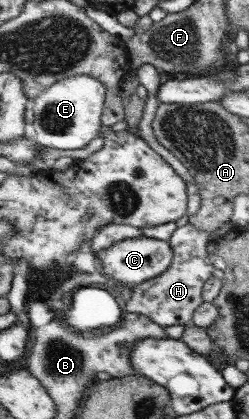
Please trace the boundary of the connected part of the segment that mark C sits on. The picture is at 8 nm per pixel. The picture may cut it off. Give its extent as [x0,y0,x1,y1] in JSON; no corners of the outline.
[99,235,175,289]

